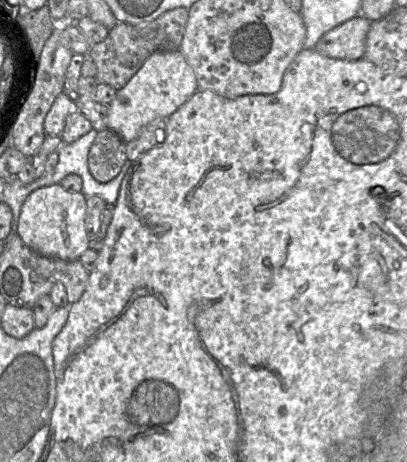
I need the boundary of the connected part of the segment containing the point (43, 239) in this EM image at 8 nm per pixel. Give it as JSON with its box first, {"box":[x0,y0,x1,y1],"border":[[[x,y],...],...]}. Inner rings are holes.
{"box":[16,184,88,261],"border":[[[60,184],[41,187],[24,201],[16,232],[30,249],[42,256],[64,261],[78,260],[88,249],[85,212],[86,197],[81,192],[68,192]]]}

